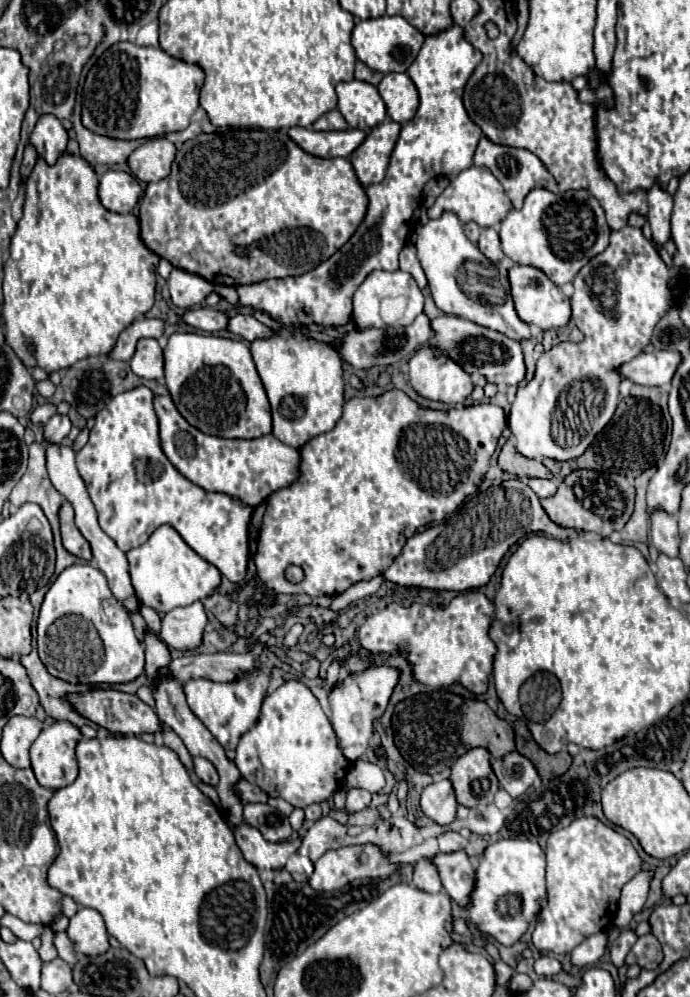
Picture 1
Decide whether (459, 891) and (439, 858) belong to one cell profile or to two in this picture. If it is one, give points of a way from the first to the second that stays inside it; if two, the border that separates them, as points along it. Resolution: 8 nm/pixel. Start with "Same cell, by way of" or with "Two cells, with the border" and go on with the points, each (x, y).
Same cell, by way of (456, 891)

